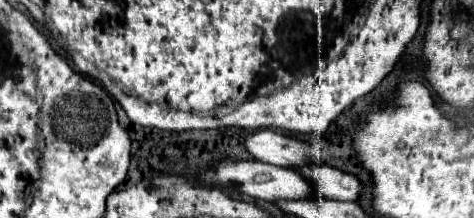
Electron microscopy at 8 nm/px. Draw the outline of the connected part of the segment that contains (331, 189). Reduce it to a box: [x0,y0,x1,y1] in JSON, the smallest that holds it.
[297,165,363,201]

